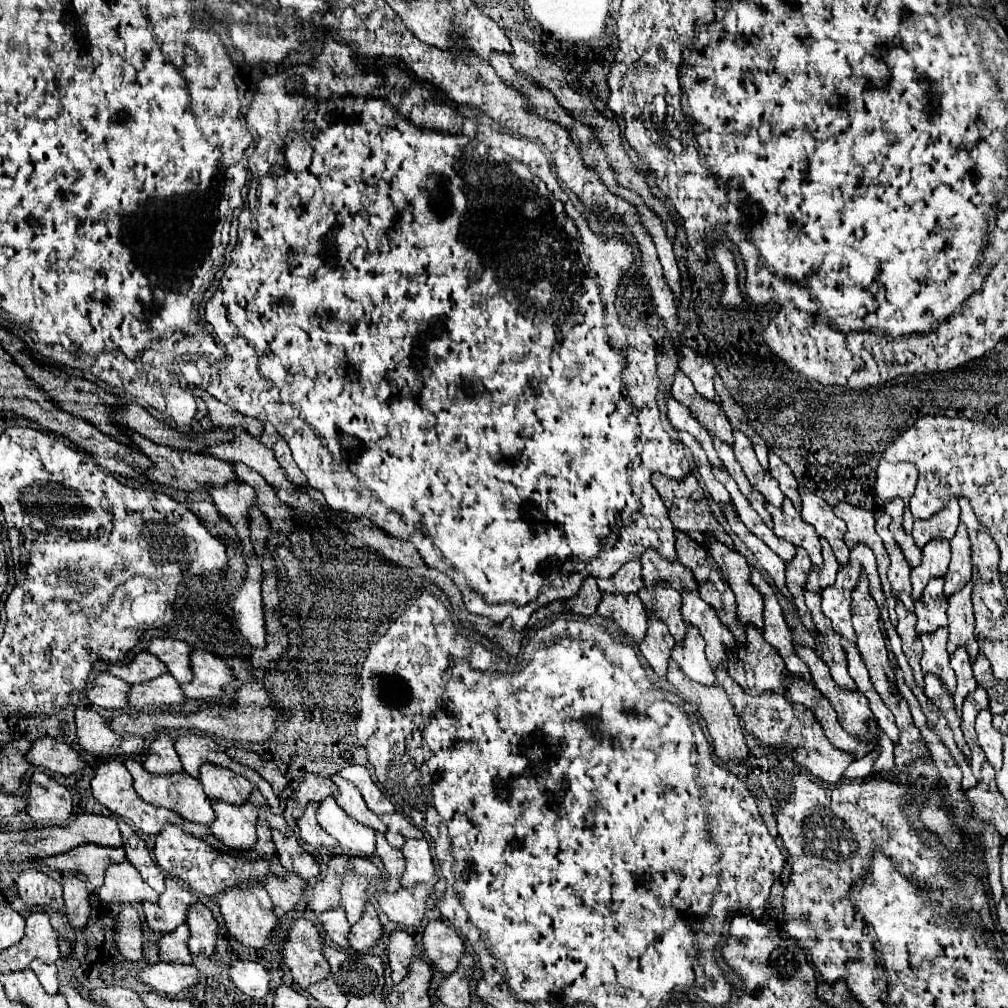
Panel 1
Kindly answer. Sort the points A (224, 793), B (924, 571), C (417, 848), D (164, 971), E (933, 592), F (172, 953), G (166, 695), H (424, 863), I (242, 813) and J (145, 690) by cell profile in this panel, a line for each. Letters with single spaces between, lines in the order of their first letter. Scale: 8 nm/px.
A
B
C H
D
E
F
G J
I

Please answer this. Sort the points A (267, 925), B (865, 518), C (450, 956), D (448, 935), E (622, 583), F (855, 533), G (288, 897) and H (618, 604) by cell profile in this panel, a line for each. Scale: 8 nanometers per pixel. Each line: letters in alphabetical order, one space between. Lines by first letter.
A
B F
C D
E
G
H

